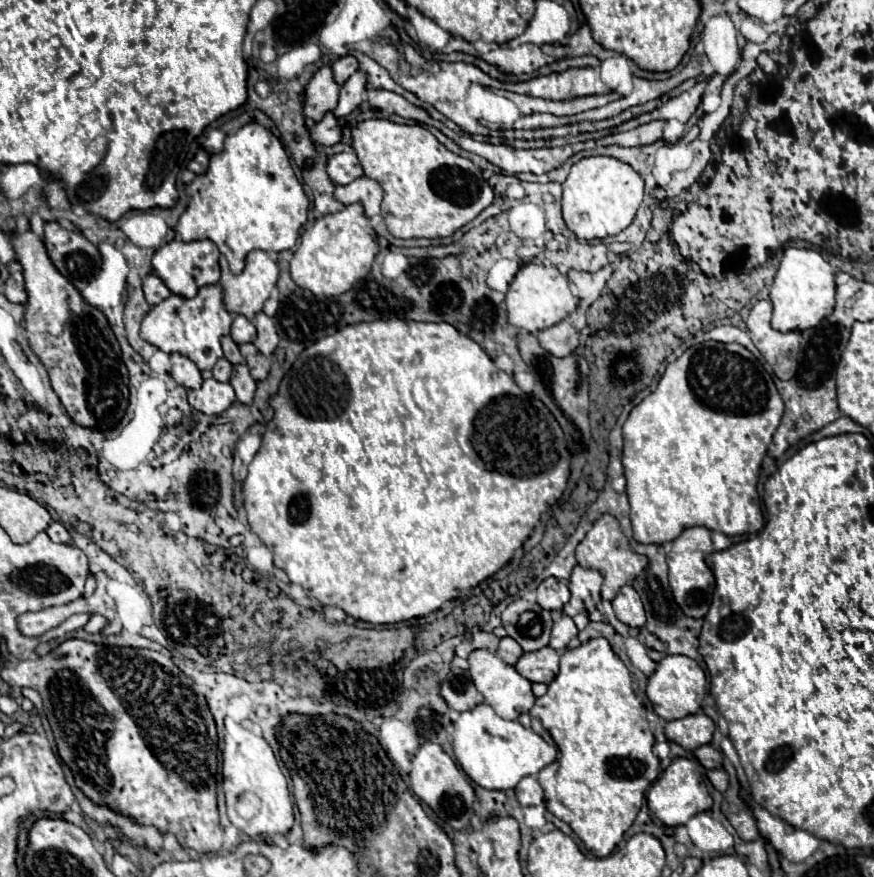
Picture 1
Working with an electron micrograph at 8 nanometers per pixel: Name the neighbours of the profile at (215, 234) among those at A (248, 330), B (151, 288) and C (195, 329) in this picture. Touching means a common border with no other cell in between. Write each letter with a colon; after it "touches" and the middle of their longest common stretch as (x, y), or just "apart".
A: apart
B: apart
C: apart

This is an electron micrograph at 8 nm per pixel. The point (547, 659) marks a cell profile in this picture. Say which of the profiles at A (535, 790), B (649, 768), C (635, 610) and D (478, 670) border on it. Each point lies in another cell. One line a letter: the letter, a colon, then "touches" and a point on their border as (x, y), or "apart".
A: apart
B: touches (558, 671)
C: apart
D: touches (522, 674)

